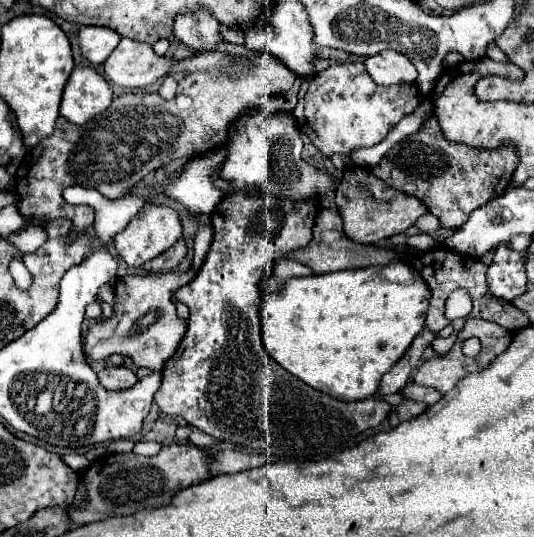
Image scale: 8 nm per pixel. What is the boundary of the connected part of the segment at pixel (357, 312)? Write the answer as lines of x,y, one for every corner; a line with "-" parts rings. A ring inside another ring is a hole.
392,261
386,267
364,267
364,269
346,269
346,271
336,271
336,273
294,277
294,279
288,279
278,291
264,295
264,299
262,299
260,313
262,313
262,321
264,321
264,325
262,325
264,347
288,373
302,379
306,385
310,385
330,397
336,397
340,401
360,401
360,399
366,399
378,391
382,375
392,369
392,365
406,353
406,349
410,347
414,337
424,329
428,301
430,301
430,289
426,287
426,281
422,279
422,275
418,275
418,271
414,267
410,267
404,261

